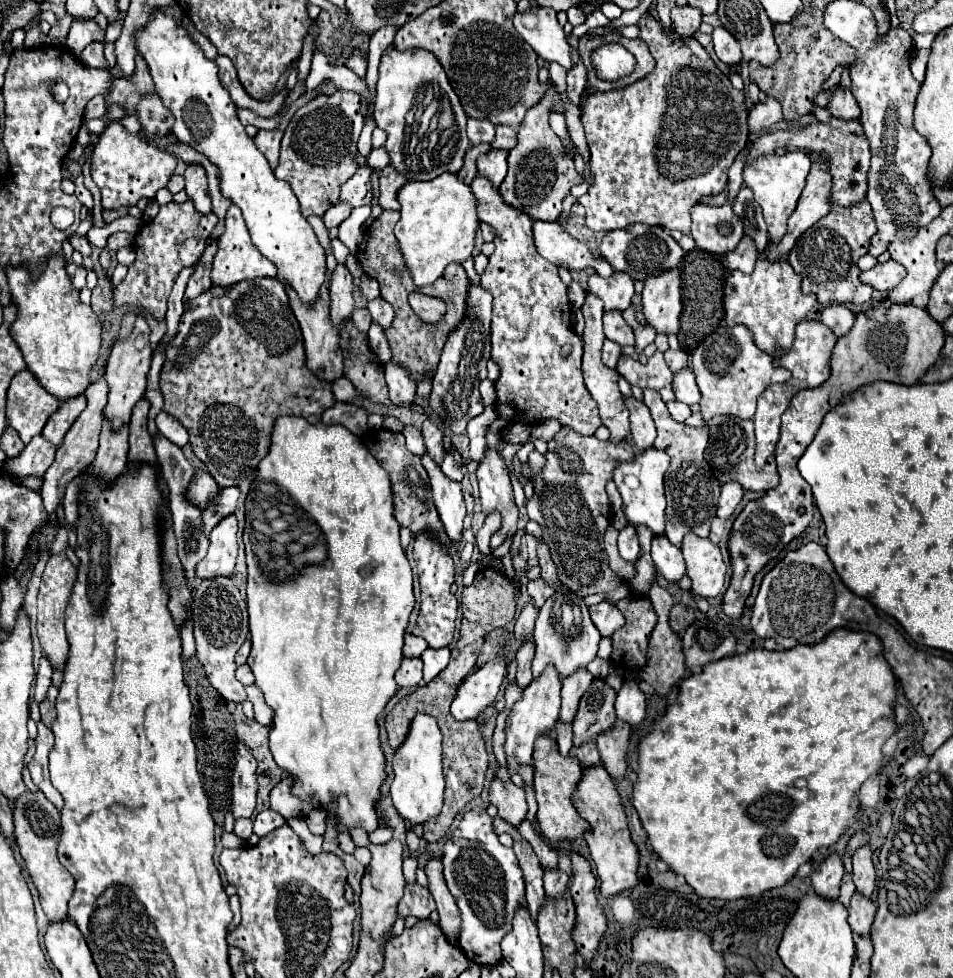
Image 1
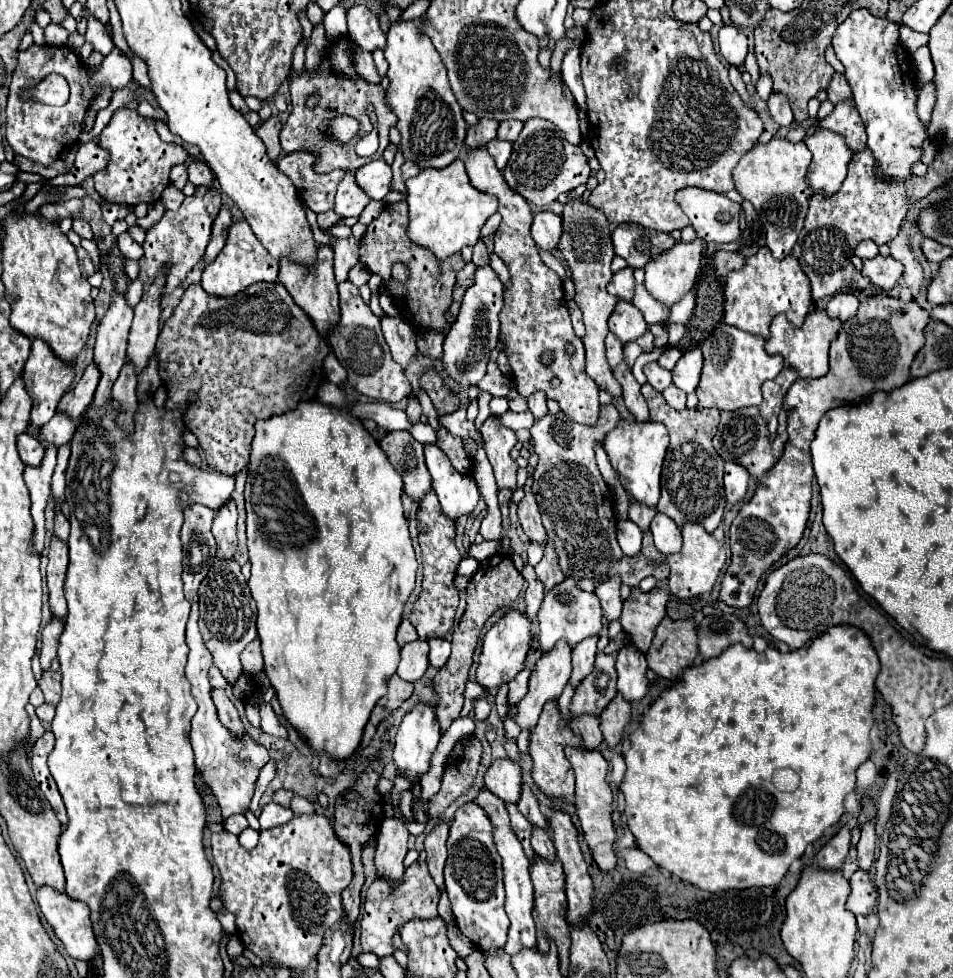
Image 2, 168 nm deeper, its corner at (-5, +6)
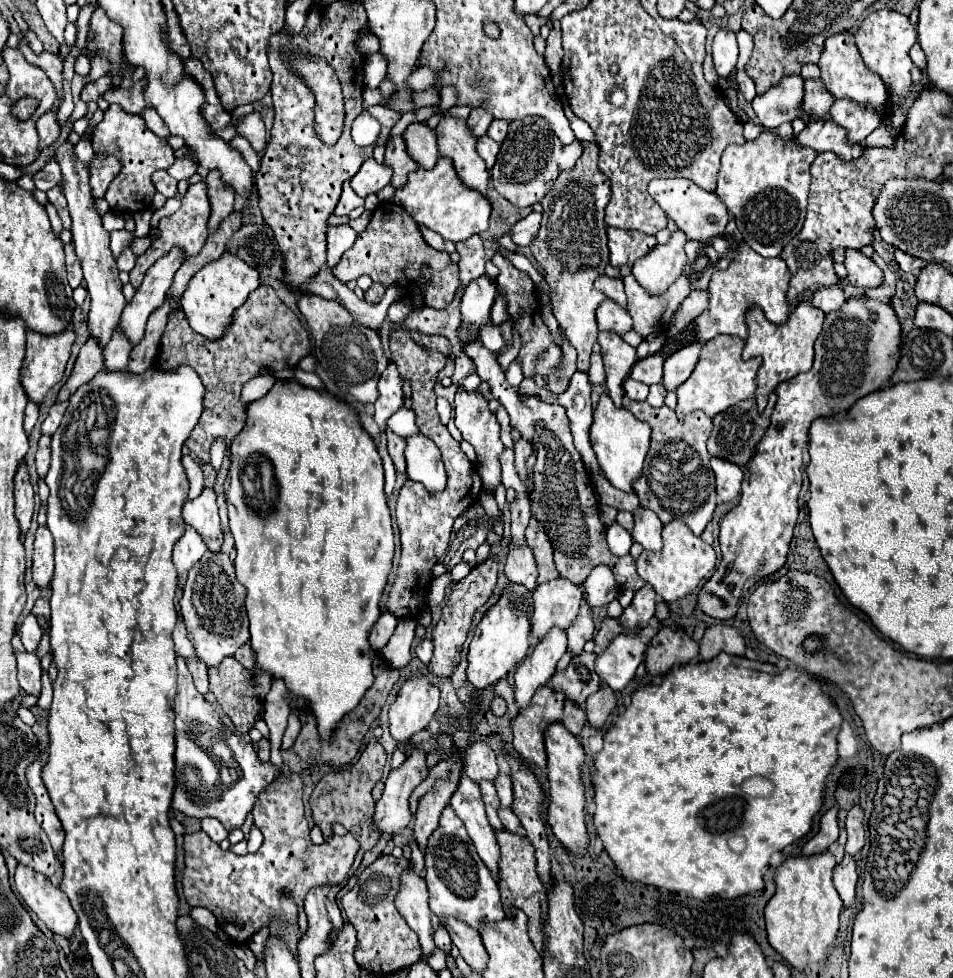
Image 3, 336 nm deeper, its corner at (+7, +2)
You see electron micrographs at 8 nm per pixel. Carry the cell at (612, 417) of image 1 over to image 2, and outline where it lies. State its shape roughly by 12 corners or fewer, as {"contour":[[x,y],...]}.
{"contour":[[567,194],[557,250],[571,270],[587,334],[587,374],[611,396],[605,360],[611,280],[609,220]]}

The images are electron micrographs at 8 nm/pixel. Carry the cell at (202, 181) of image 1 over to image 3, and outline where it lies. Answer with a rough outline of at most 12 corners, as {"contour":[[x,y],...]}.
{"contour":[[189,156],[177,158],[167,170],[175,180],[187,180],[197,172]]}

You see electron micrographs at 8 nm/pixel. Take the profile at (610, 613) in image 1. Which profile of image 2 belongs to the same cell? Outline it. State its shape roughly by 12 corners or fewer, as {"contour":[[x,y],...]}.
{"contour":[[611,576],[595,588],[609,622],[621,616],[621,578]]}

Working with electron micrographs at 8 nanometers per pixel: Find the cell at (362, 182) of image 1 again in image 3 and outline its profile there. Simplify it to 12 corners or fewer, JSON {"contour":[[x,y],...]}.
{"contour":[[369,158],[351,178],[361,198],[391,180],[391,168]]}

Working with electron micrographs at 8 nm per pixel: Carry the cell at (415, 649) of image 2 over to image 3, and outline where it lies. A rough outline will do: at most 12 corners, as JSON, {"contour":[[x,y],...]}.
{"contour":[[403,620],[379,650],[389,668],[409,666],[415,620]]}

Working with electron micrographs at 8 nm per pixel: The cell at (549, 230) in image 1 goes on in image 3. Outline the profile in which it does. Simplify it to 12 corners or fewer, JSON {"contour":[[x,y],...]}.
{"contour":[[531,212],[511,228],[517,246],[529,246],[541,224],[541,214]]}

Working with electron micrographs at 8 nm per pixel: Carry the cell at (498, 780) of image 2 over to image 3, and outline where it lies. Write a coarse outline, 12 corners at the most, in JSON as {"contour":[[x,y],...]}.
{"contour":[[485,742],[465,754],[465,774],[473,782],[495,782],[497,756]]}

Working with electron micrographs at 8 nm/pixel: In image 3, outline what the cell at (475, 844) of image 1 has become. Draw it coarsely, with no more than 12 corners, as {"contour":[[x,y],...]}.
{"contour":[[447,806],[425,852],[439,918],[503,920],[499,888]]}

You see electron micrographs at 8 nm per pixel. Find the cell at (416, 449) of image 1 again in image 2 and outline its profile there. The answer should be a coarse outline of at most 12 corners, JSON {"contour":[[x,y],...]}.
{"contour":[[415,394],[409,396],[405,412],[411,422],[419,420],[421,404]]}

